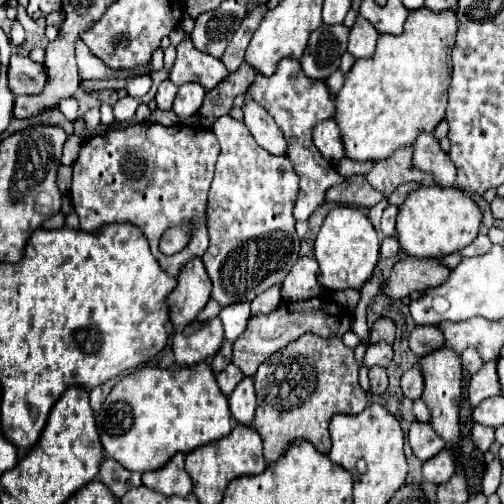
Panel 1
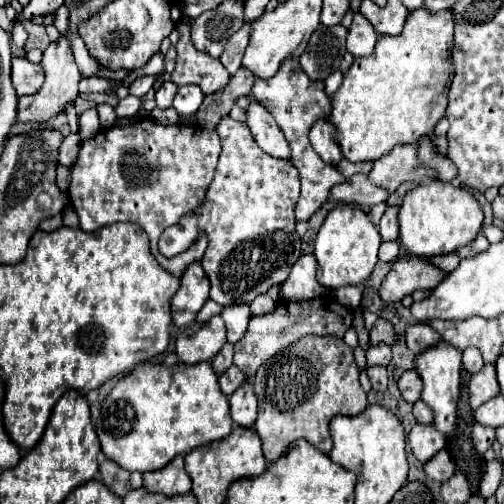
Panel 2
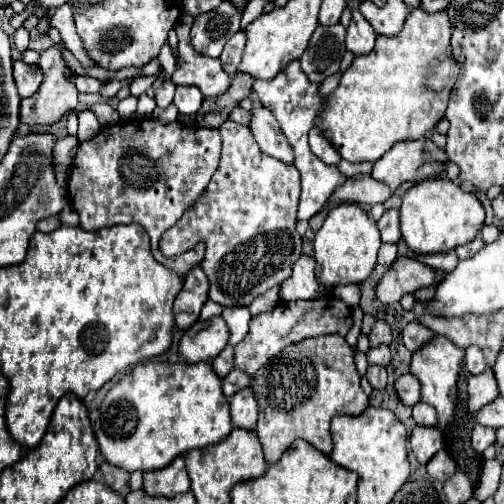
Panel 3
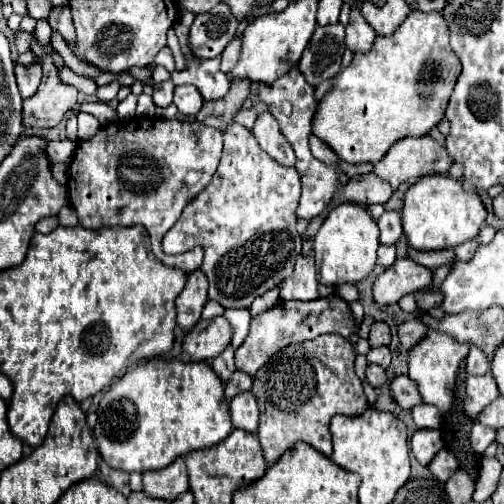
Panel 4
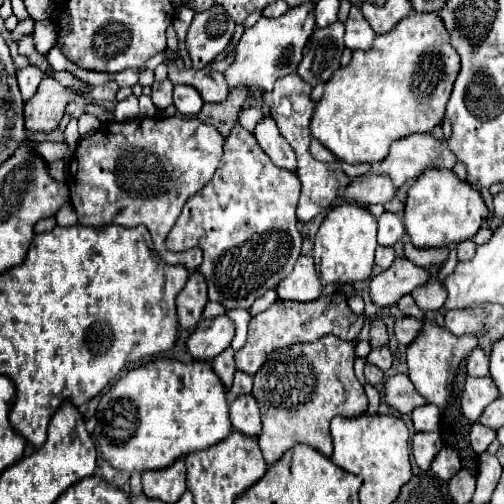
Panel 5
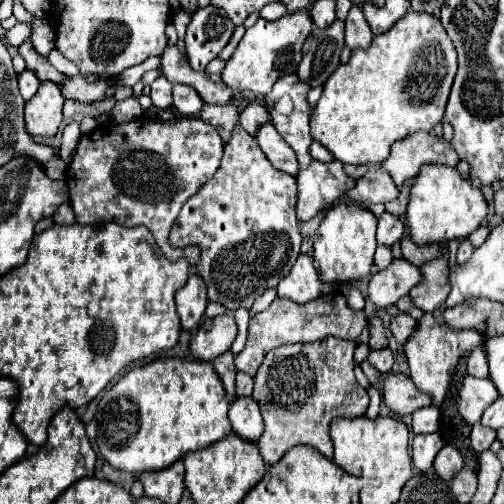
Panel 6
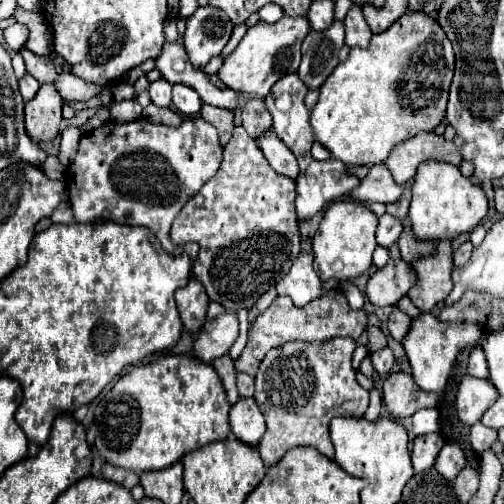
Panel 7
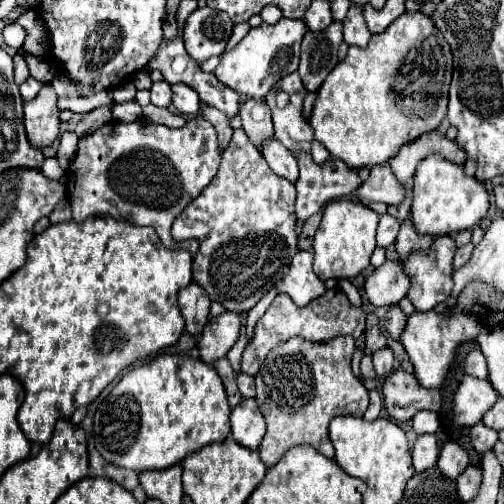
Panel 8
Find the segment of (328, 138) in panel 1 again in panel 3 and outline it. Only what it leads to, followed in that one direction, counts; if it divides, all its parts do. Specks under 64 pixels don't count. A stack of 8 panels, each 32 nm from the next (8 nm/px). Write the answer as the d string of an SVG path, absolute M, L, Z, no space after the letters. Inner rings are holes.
M316 126L310 130L310 148L326 164L338 164L342 160L336 146Z

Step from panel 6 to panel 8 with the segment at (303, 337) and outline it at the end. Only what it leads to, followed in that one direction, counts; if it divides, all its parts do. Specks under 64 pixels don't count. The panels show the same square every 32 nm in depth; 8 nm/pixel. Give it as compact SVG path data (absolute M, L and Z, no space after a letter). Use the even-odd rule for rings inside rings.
M326 290L324 296L308 302L304 308L298 308L288 296L278 294L276 300L266 310L266 314L258 320L258 324L254 328L254 336L250 338L250 342L242 354L240 370L254 376L258 372L262 360L266 358L266 354L290 338L300 336L300 338L310 340L310 342L324 342L324 340L330 340L336 336L358 338L364 332L364 324L366 324L364 310L354 308L342 290Z

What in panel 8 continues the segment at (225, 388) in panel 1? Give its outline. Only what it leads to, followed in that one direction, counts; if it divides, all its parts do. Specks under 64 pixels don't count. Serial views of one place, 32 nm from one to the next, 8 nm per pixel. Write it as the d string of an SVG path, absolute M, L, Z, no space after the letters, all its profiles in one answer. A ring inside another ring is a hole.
M240 372L238 374L238 388L240 388L240 394L242 398L252 398L254 396L254 378Z

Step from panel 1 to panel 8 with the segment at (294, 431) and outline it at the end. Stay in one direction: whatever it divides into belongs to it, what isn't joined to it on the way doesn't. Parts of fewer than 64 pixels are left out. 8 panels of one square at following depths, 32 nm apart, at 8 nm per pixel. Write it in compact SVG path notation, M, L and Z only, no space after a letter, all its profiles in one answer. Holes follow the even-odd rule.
M336 336L328 342L292 338L270 350L256 374L256 402L266 418L266 436L258 448L270 468L292 446L308 444L320 454L334 458L328 424L336 416L362 416L368 408L368 390L352 374L350 360L356 350L352 336Z

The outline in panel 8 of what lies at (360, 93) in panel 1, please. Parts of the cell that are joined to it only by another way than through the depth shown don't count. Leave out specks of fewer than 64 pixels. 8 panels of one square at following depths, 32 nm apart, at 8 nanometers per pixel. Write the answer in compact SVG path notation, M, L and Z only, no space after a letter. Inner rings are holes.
M406 12L394 20L382 34L372 34L366 48L350 46L346 60L342 60L324 80L318 90L316 104L310 114L314 138L322 142L332 158L340 158L350 168L386 164L392 152L406 140L414 140L424 132L440 126L448 106L448 86L452 78L452 50L444 34L432 24L430 16L420 12Z

